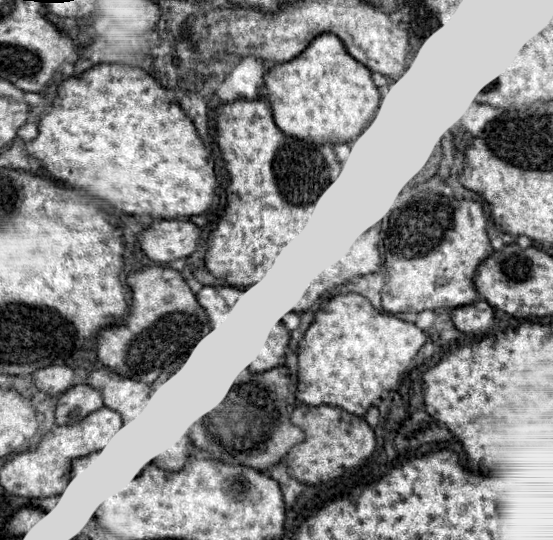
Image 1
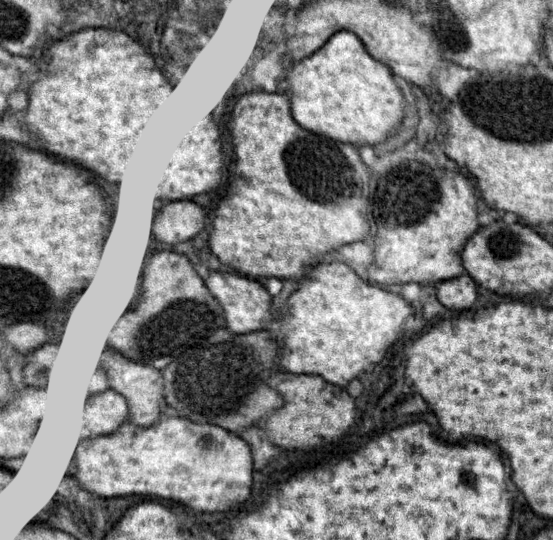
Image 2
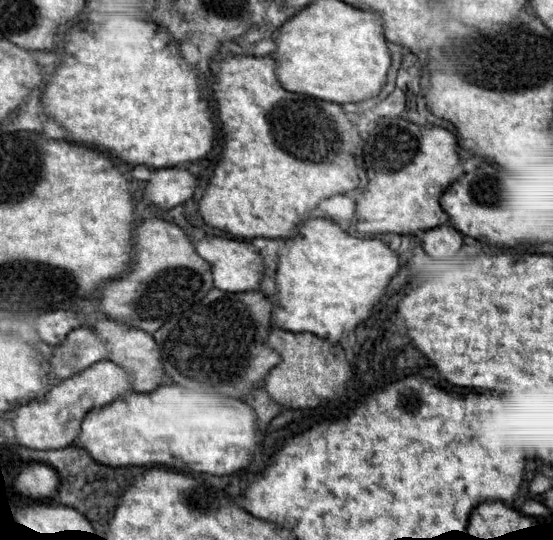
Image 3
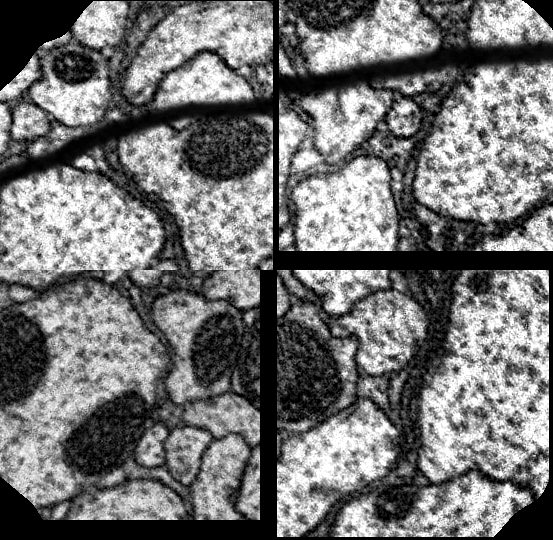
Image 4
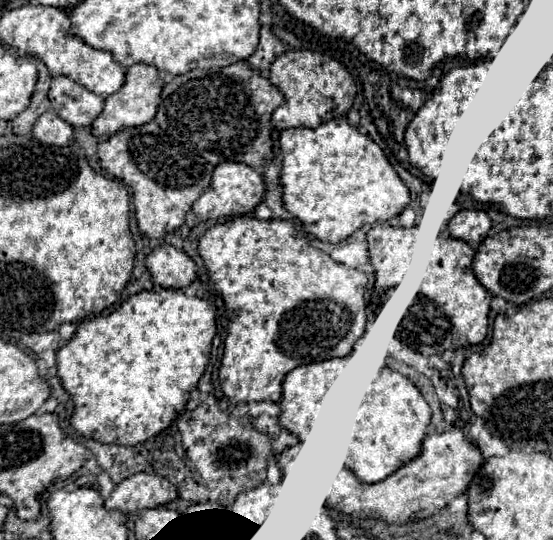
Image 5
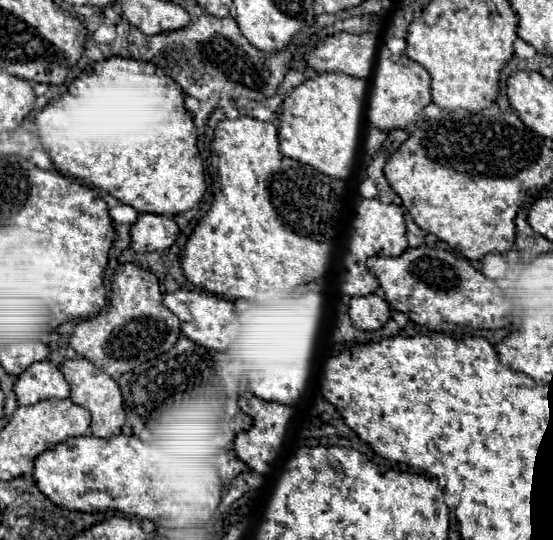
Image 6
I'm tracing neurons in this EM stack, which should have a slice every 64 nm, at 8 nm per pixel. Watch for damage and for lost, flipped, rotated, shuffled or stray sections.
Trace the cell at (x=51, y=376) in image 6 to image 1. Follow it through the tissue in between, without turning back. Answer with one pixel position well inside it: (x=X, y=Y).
(x=78, y=402)

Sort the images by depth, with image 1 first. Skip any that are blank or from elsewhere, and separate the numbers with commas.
1, 2, 5, 3, 4, 6

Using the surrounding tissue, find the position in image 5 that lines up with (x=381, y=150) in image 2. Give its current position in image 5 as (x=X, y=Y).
(x=394, y=365)

